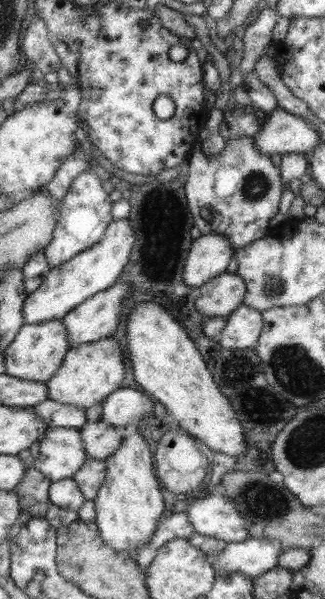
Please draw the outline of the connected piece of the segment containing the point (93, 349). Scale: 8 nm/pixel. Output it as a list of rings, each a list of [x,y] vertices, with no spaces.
[[[106,337],[96,342],[70,347],[60,368],[45,383],[48,385],[48,398],[87,409],[102,403],[109,394],[120,388],[124,376],[126,366],[120,342],[116,338]]]

